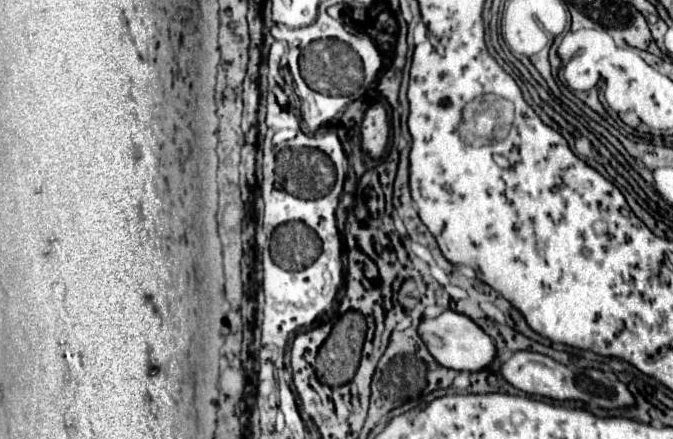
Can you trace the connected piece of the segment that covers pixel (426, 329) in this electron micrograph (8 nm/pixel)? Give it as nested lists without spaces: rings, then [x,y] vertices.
[[[444,310],[436,318],[422,318],[418,324],[418,336],[422,338],[434,360],[452,370],[476,372],[486,368],[494,358],[494,342],[468,316],[454,310]]]

